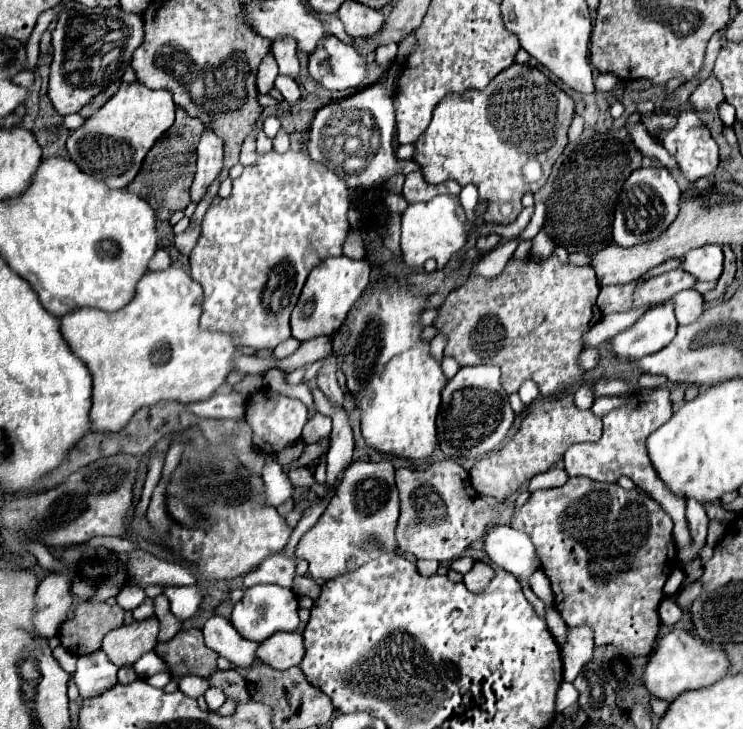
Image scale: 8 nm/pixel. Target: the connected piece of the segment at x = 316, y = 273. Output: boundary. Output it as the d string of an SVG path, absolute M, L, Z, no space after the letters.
M334 257L334 259L324 259L318 267L312 269L312 273L306 279L306 285L302 289L302 295L292 311L290 317L290 327L292 327L292 337L298 341L308 341L314 337L332 337L340 325L346 319L346 313L354 305L354 301L360 297L360 293L366 289L370 281L370 263L366 259L356 261L348 257Z

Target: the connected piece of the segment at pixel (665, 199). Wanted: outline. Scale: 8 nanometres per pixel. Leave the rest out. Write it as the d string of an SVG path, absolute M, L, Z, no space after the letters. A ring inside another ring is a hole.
M640 167L626 179L620 191L620 199L614 211L612 239L616 235L614 243L620 247L632 247L632 245L648 243L650 239L658 239L672 225L678 211L680 211L680 189L674 177L670 175L670 171Z

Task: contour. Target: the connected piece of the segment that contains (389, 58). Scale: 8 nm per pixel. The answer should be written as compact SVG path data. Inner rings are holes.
M388 43L388 45L380 45L376 49L376 65L378 67L388 67L398 53L398 45L396 43Z

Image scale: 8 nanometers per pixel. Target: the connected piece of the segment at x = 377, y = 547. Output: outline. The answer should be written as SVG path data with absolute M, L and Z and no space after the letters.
M390 461L352 463L336 487L336 493L318 523L304 533L296 547L296 555L306 559L310 575L316 581L330 581L364 565L364 557L396 551L394 529L398 521L398 491L394 485L394 467Z

